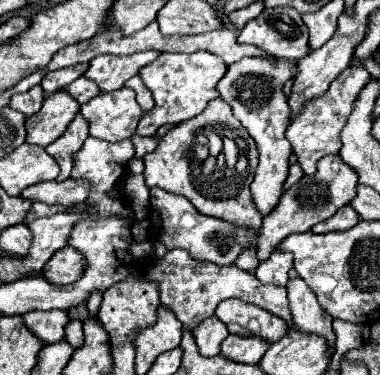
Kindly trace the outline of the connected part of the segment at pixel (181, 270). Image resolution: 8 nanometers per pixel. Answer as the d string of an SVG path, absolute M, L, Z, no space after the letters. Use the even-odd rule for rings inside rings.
M171 250L161 260L155 261L146 276L159 284L161 303L177 316L177 320L183 322L183 328L187 330L193 330L201 320L213 316L217 304L227 298L239 298L243 302L261 306L267 312L283 318L293 328L287 290L283 286L265 286L257 280L255 274L245 272L237 266L217 266L199 260L195 262L191 260L191 254L187 250Z

